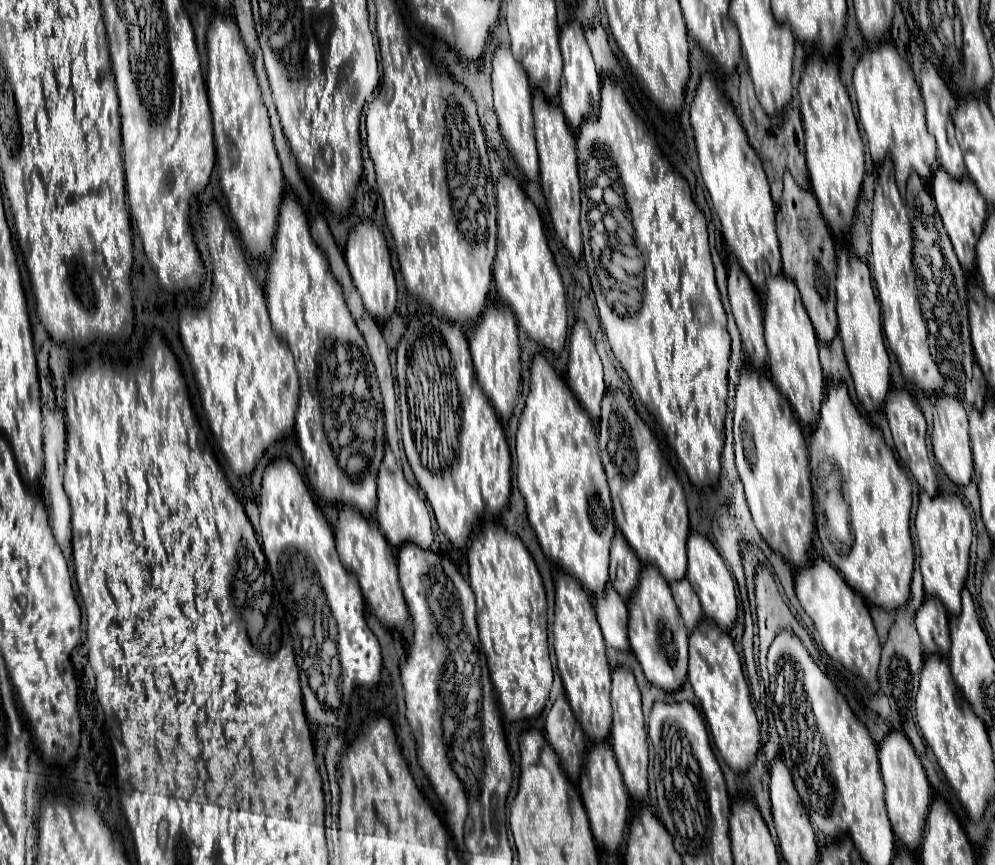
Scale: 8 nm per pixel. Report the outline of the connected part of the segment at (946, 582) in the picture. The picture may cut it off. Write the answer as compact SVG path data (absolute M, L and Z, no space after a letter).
M920 494L920 506L916 512L916 532L920 548L920 570L926 596L940 598L948 614L960 614L960 592L968 574L968 552L972 542L972 518L954 494L928 496Z

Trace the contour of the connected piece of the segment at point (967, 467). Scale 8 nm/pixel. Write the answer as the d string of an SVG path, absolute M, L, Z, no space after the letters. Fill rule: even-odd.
M938 396L936 400L932 448L946 476L958 486L968 486L972 480L972 450L970 450L970 438L968 438L968 414L956 396Z

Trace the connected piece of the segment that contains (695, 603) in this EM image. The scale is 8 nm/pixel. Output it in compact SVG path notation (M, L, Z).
M686 578L680 582L672 582L670 588L672 588L672 596L676 600L676 606L680 610L680 616L684 620L684 626L688 632L692 632L696 628L696 622L700 622L700 618L702 618L700 600L696 598L696 592L692 590L692 586Z

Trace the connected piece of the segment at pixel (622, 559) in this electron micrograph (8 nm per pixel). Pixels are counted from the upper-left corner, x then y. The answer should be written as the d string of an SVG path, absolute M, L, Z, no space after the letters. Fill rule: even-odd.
M616 532L610 548L610 584L616 592L628 602L632 598L640 574L640 562L636 554L632 554L632 548L628 546L626 538Z

